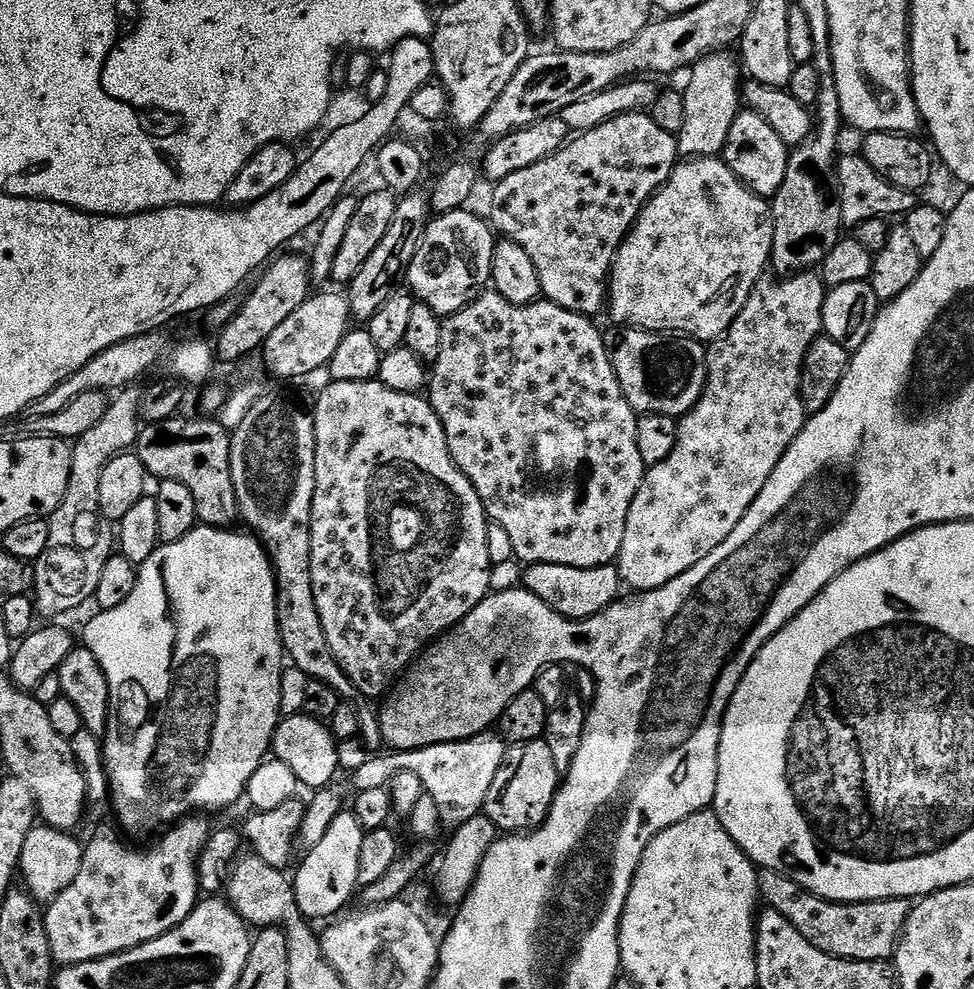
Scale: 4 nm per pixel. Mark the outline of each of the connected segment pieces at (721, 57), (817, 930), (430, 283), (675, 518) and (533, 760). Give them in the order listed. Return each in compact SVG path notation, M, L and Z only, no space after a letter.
M731 51L711 52L690 69L688 89L683 89L685 125L677 134L677 153L684 158L714 158L723 153L730 126L742 111L742 68Z
M776 870L760 872L760 894L771 911L782 914L802 938L815 948L843 960L888 962L893 959L900 934L908 921L908 900L868 900L865 904L837 904L824 900L812 892L806 892L798 882Z
M468 211L445 212L429 219L417 252L414 254L413 260L409 262L406 271L408 284L412 287L411 295L419 303L430 306L430 310L434 310L436 315L441 318L453 316L455 312L460 312L468 304L473 304L489 287L492 278L492 263L498 243L497 237L487 219L479 220L474 213Z
M815 271L798 272L794 276L789 276L780 282L780 285L773 290L769 296L753 295L750 303L736 316L734 325L735 331L740 331L740 337L736 340L736 357L731 360L730 357L724 356L720 364L713 363L708 374L708 386L704 390L704 396L696 403L696 407L686 415L679 417L678 427L676 430L676 445L673 452L660 464L649 467L644 473L644 481L630 506L630 514L626 518L626 538L622 538L622 550L618 557L618 567L620 570L621 581L628 584L637 593L643 594L653 592L655 588L664 588L674 578L682 574L696 570L696 567L711 554L715 548L720 548L744 523L744 515L753 511L754 505L760 500L762 486L774 474L780 459L786 454L786 450L798 438L798 434L803 430L806 423L806 411L804 409L803 398L800 394L800 384L802 369L805 367L810 353L812 344L822 336L824 323L822 322L822 306L826 295L826 285Z
M543 738L517 744L498 770L498 778L494 778L490 785L483 813L493 823L494 829L502 830L501 833L527 834L544 823L561 783L562 770L555 764L550 747Z

